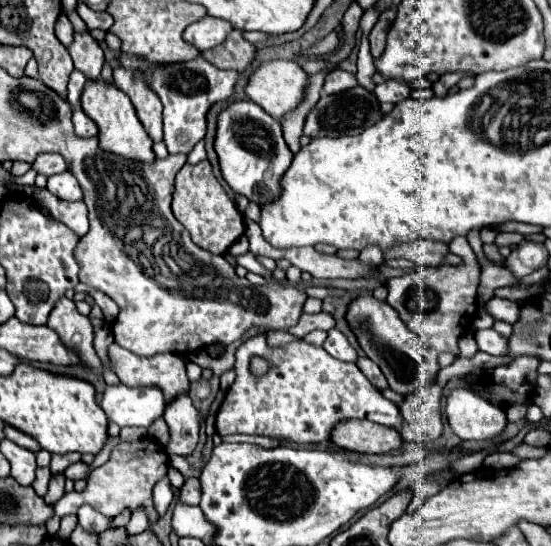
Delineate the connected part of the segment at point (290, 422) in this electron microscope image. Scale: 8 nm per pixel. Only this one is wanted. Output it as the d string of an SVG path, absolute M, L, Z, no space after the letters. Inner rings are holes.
M257 334L243 342L235 356L237 378L215 416L215 432L219 436L257 434L303 446L329 442L331 428L349 418L367 418L389 428L399 428L403 424L397 404L383 398L355 364L331 358L321 346L293 340L285 346L271 348L265 342L265 334ZM253 356L269 362L269 370L263 376L251 374L249 364Z

